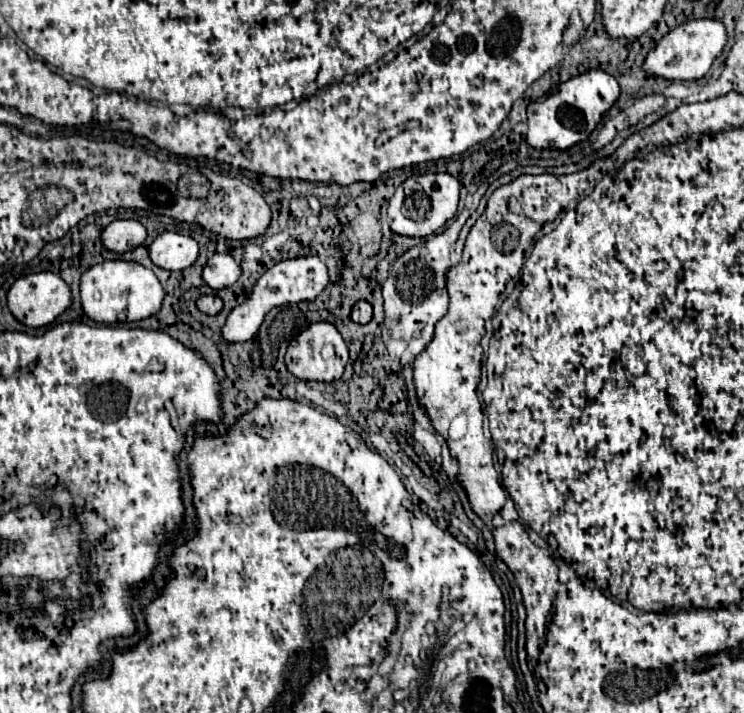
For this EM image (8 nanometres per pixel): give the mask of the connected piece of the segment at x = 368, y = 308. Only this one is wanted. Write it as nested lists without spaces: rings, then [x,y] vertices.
[[[360,300],[352,308],[352,320],[356,324],[368,324],[372,320],[372,304],[366,300]]]

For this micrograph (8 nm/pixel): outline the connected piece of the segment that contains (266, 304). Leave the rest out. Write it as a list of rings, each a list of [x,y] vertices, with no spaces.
[[[316,256],[278,262],[276,266],[266,270],[264,276],[260,276],[260,280],[254,284],[252,292],[248,294],[246,302],[238,304],[230,312],[228,322],[224,326],[224,340],[228,340],[228,342],[246,342],[246,340],[254,338],[258,328],[260,328],[260,324],[264,322],[264,316],[272,308],[294,304],[294,302],[302,302],[302,300],[314,300],[324,290],[326,284],[328,284],[326,266]]]

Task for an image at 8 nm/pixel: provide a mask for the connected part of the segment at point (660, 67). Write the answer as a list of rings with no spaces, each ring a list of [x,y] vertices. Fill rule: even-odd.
[[[690,20],[670,30],[646,56],[644,70],[670,80],[700,80],[726,46],[726,28],[720,20]]]

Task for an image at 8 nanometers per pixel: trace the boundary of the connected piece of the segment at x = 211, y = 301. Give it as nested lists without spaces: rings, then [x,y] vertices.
[[[202,296],[198,302],[196,302],[198,310],[208,314],[208,316],[216,316],[222,312],[222,300],[218,296]]]

